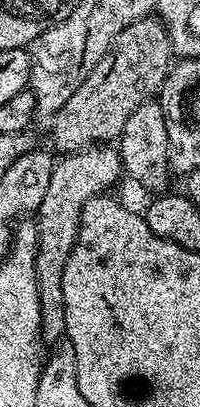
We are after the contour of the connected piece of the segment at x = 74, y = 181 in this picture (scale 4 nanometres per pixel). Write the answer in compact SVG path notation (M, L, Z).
M92 144L90 148L62 155L53 165L47 194L43 194L43 202L35 213L37 226L35 282L39 286L42 341L56 342L65 336L63 270L67 270L67 258L71 258L71 250L81 229L83 206L91 198L108 193L109 187L117 179L122 179L122 176L120 151L109 144Z

